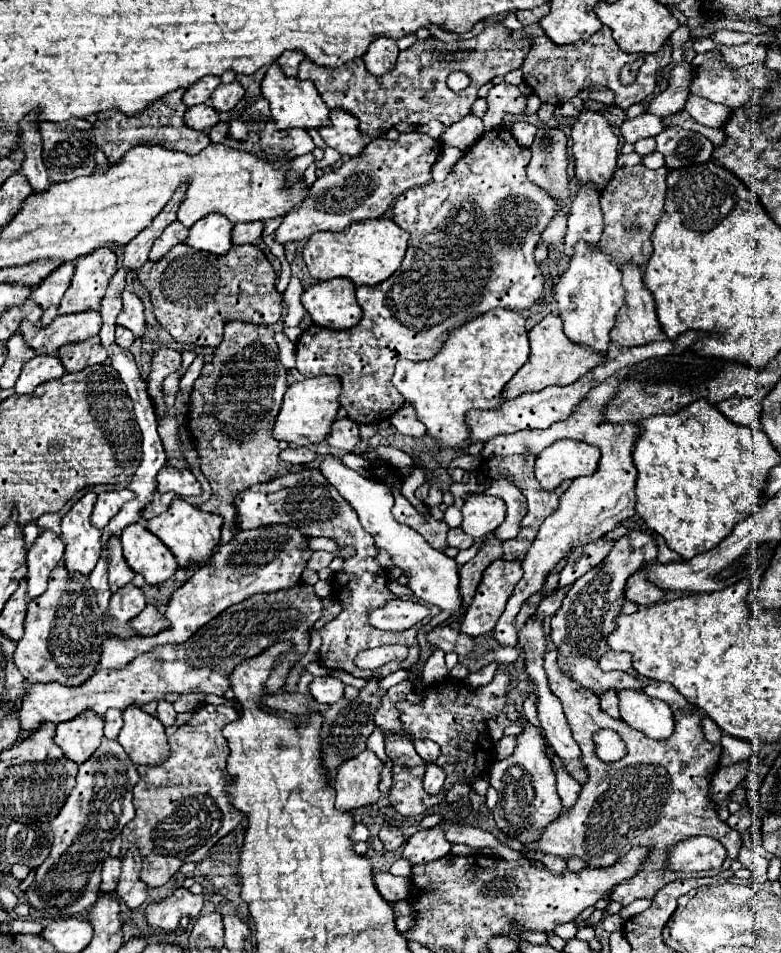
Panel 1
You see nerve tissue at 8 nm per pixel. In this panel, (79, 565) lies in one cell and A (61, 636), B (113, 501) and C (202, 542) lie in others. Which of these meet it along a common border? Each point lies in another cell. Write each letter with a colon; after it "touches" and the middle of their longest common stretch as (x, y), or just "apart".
A: touches (73, 572)
B: touches (94, 526)
C: apart

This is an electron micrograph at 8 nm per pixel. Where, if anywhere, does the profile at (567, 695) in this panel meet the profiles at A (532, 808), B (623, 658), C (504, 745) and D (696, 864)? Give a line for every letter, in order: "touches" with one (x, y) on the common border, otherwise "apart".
A: touches (544, 828)
B: apart
C: apart
D: touches (696, 871)

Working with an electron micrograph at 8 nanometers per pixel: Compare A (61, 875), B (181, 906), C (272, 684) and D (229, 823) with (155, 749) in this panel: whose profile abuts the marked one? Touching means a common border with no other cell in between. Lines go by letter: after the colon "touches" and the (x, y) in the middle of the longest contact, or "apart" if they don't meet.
A: touches (126, 753)
B: apart
C: touches (131, 705)
D: touches (163, 761)

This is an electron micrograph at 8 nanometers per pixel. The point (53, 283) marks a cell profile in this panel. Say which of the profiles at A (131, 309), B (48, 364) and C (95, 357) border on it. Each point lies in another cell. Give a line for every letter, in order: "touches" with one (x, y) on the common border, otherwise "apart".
A: apart
B: apart
C: apart

